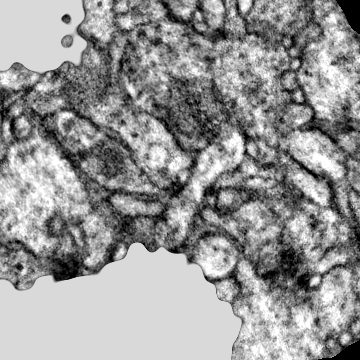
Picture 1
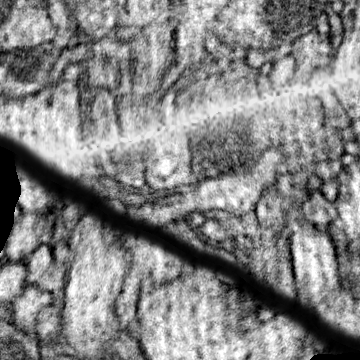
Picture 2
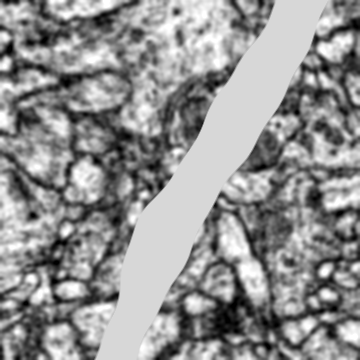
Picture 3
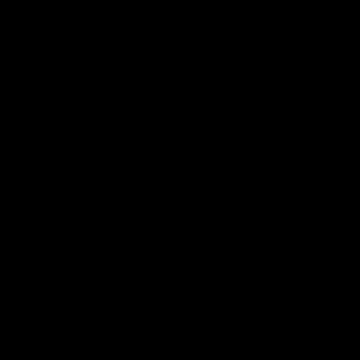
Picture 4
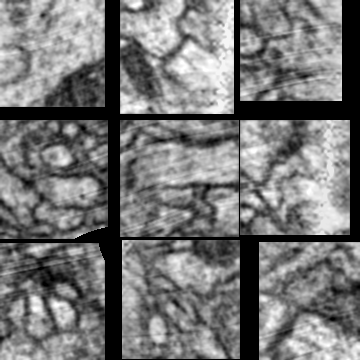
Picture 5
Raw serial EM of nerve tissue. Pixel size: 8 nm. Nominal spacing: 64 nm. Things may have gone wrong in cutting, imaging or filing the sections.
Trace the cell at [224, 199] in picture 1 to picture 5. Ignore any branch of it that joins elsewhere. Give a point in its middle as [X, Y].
[156, 328]

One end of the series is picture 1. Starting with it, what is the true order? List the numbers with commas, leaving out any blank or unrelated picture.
1, 2, 3, 5

